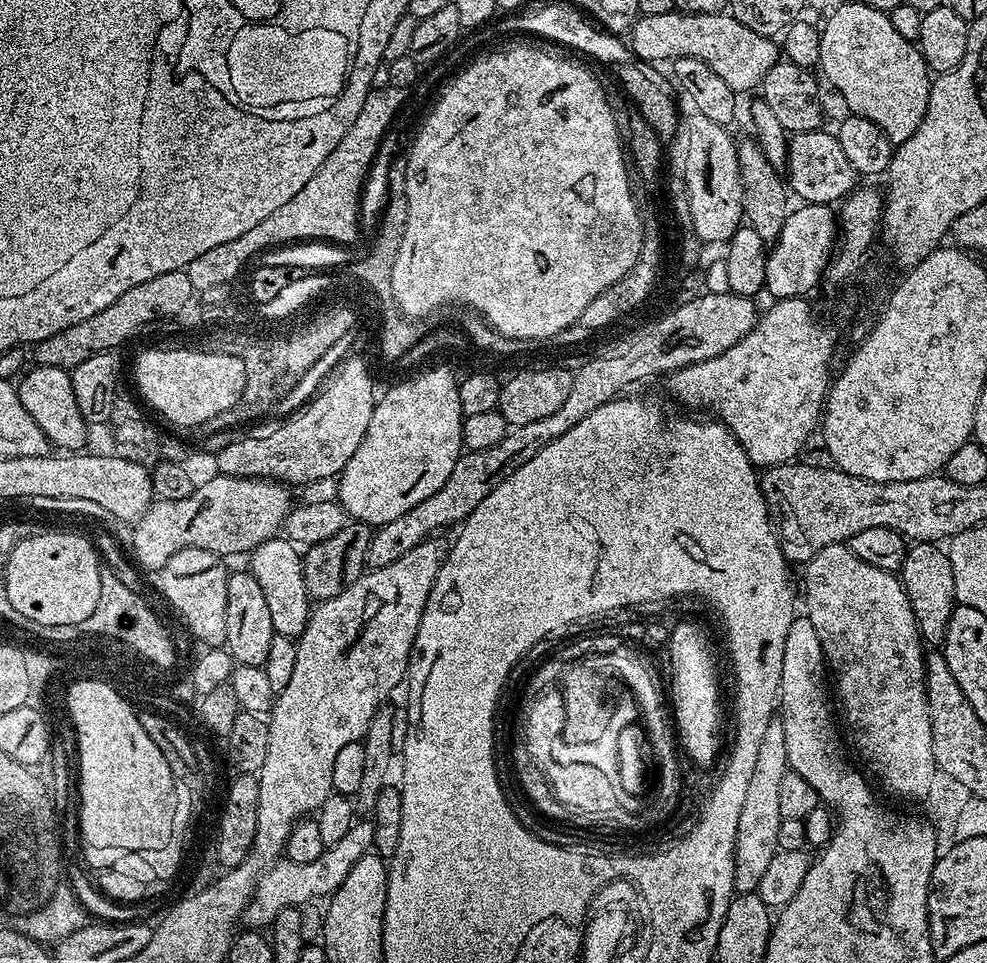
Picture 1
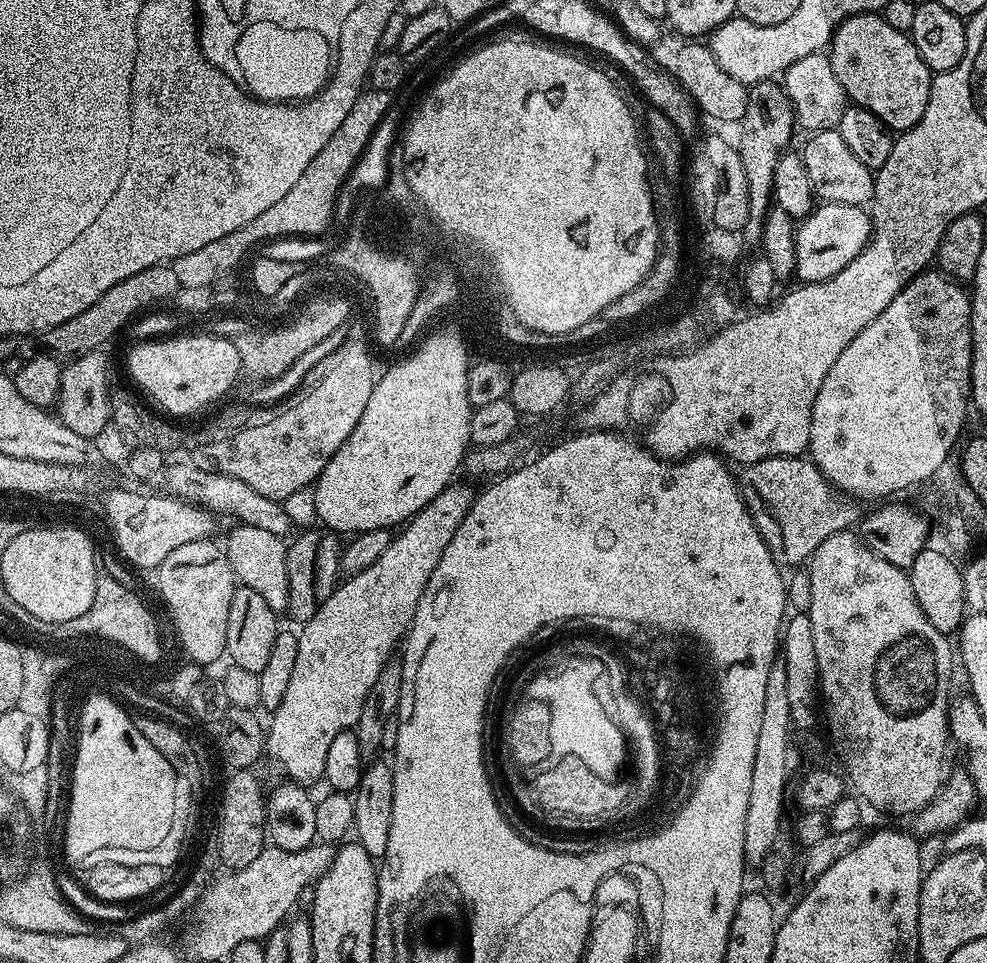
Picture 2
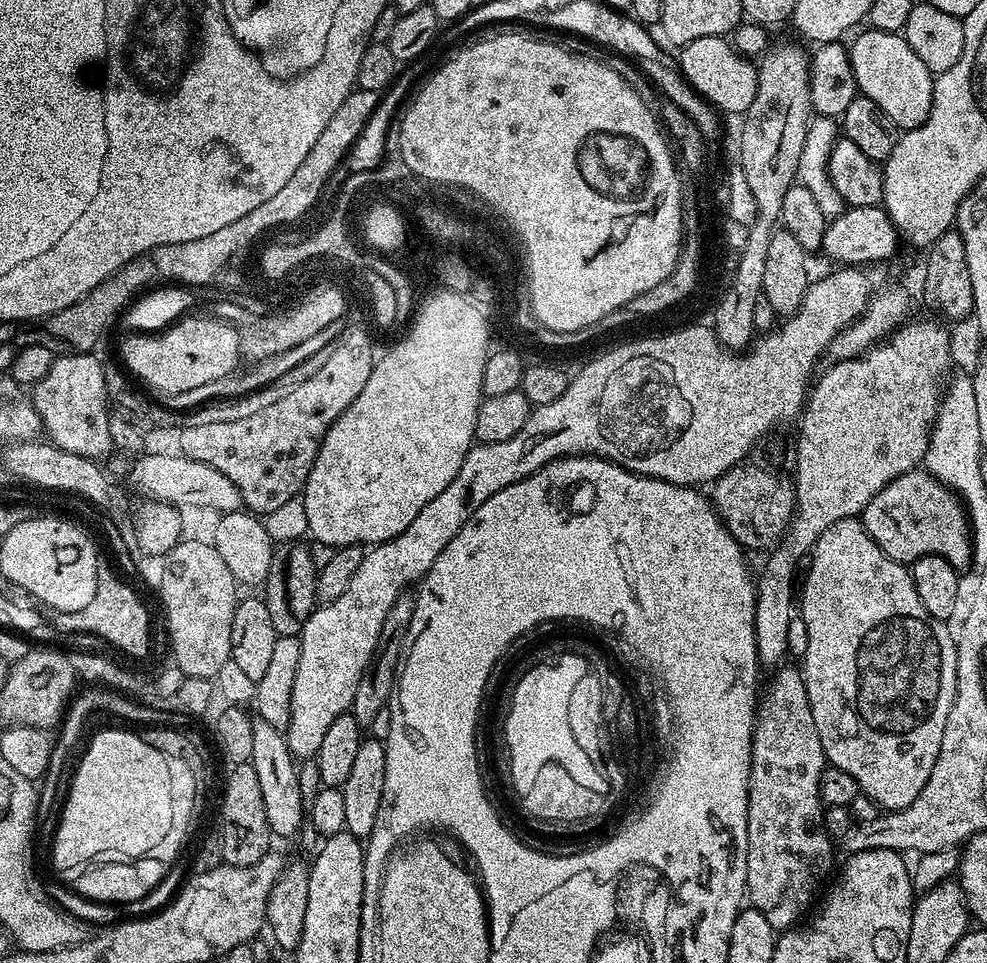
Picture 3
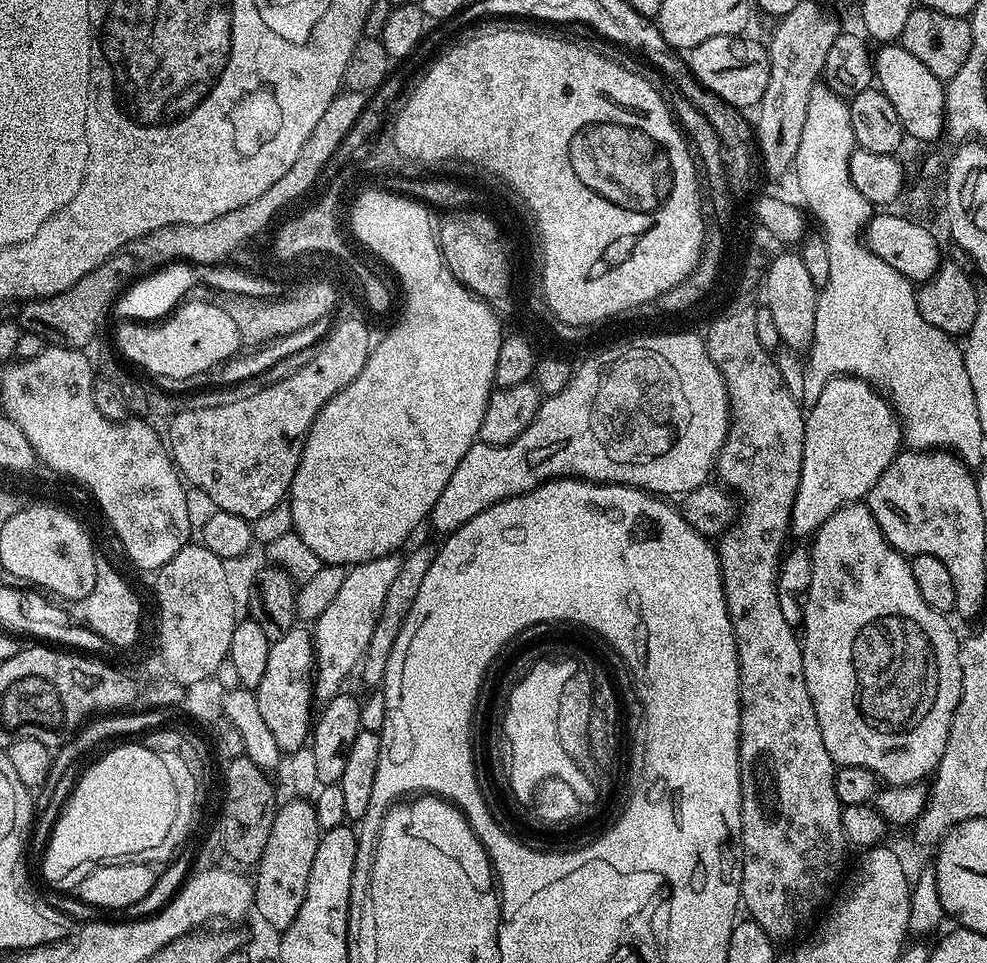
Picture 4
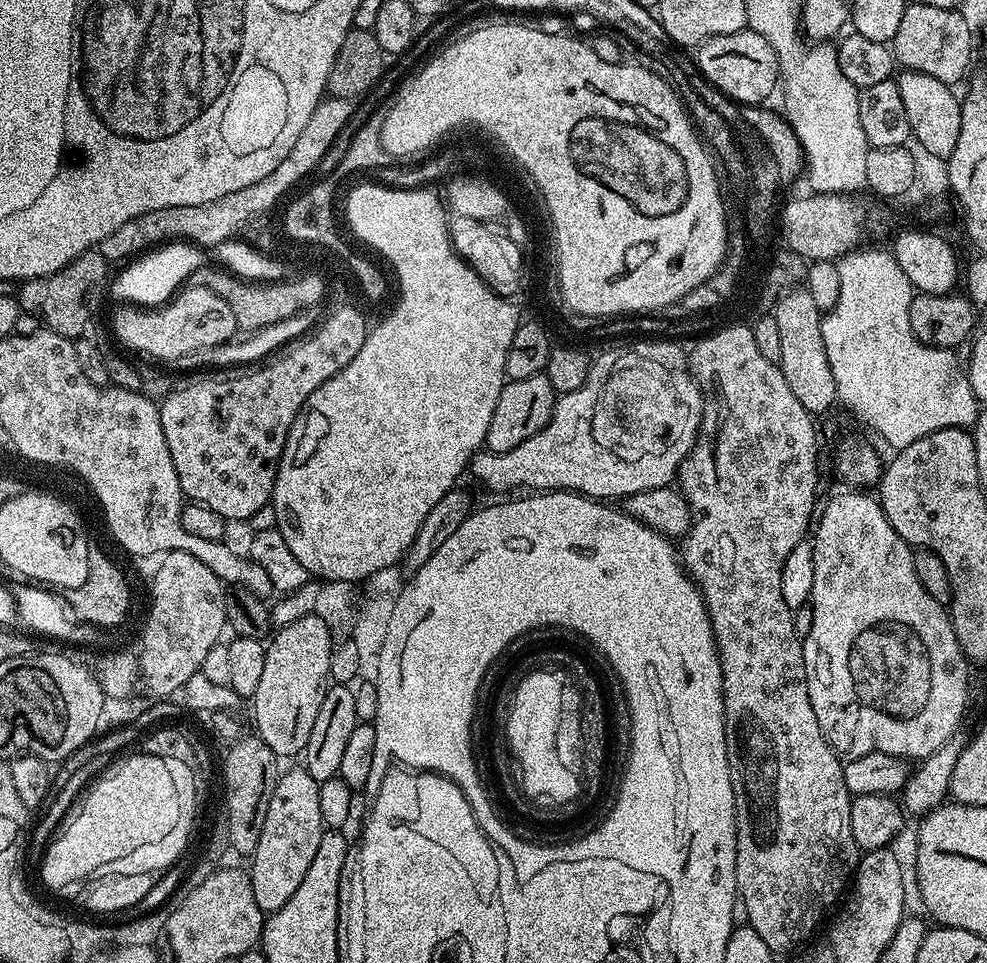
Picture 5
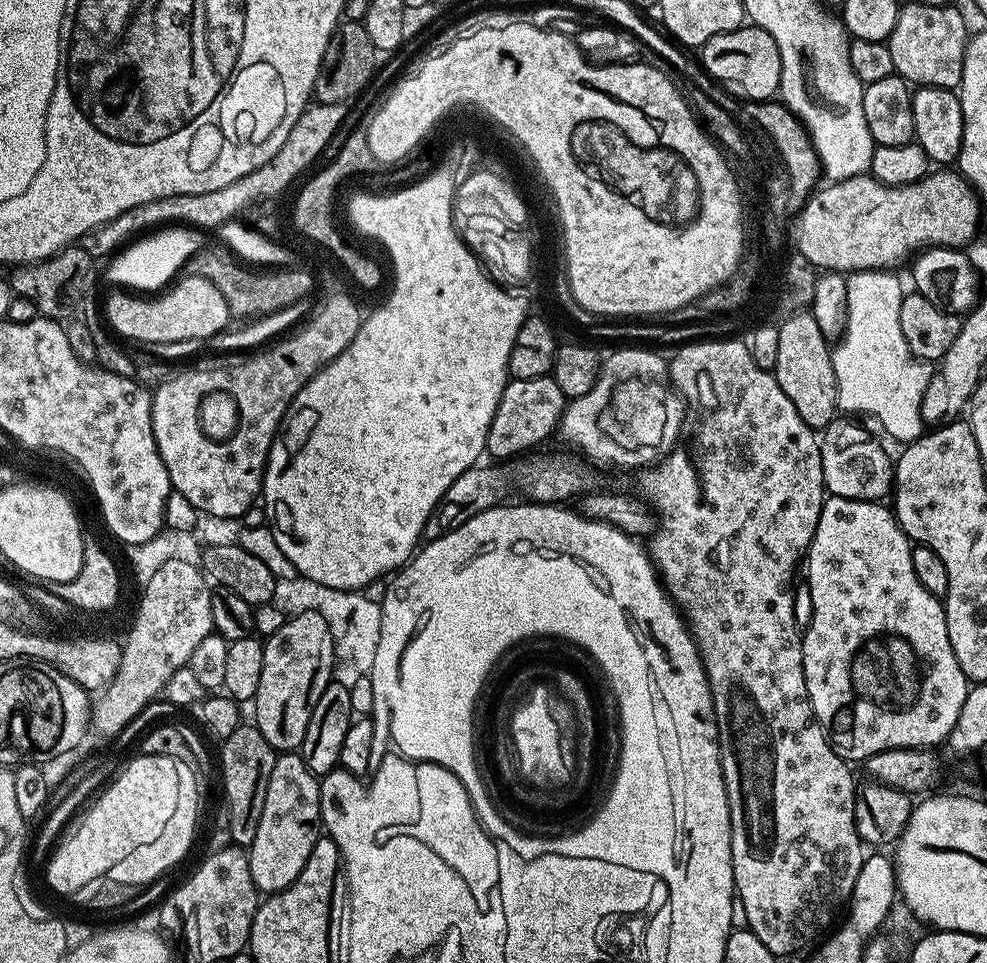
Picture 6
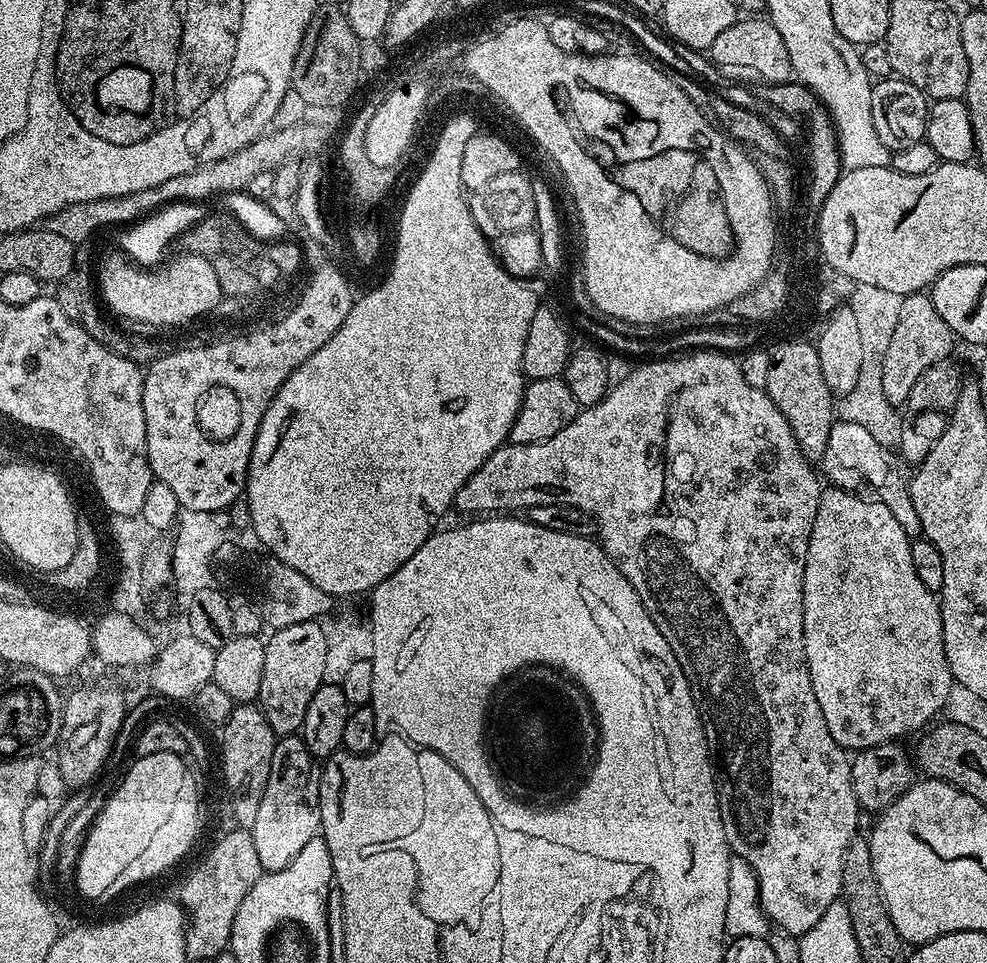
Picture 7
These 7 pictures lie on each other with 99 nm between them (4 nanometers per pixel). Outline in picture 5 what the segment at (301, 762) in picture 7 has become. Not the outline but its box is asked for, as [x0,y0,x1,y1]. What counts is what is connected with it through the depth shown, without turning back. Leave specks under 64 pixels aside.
[250,766,326,914]

